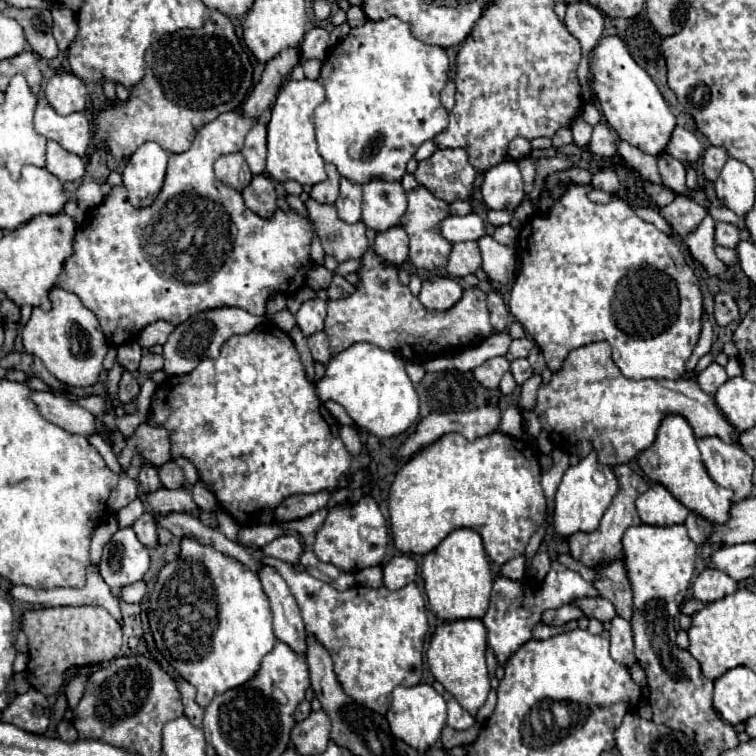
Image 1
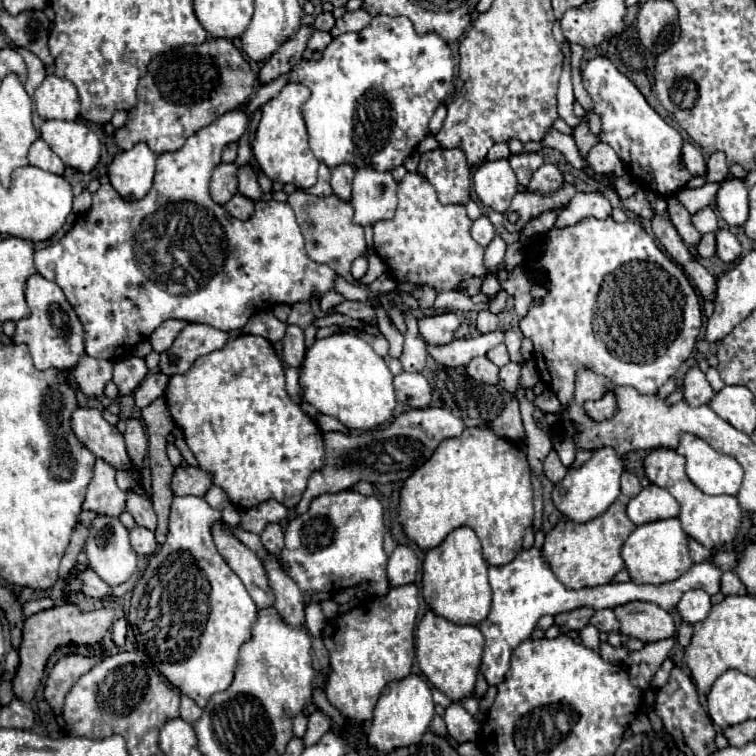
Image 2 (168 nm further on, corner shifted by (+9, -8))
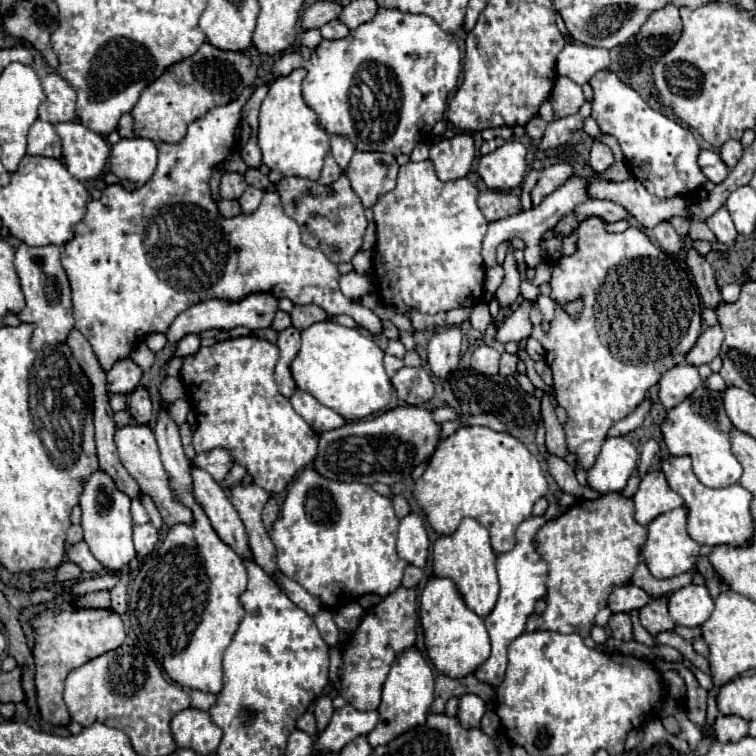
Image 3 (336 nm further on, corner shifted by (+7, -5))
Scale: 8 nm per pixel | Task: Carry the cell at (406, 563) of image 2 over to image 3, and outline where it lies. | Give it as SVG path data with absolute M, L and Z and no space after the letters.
M409 513L401 519L397 533L397 553L401 559L415 567L423 567L429 555L429 537L425 521L417 513Z

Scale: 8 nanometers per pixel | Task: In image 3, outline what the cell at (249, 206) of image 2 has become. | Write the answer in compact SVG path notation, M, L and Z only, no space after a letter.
M219 199L217 201L217 207L219 207L219 213L223 217L235 217L241 213L241 207L239 207L239 201L225 201L225 199Z

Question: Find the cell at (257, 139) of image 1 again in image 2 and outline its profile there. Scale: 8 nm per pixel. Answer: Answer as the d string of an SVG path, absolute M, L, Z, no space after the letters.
M245 164L239 168L239 192L251 200L259 200L261 196L261 188L259 188L259 182L257 182L257 174L255 170L251 168L251 164Z

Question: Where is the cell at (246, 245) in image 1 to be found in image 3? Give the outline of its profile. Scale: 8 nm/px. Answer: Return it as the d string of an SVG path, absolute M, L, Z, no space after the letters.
M245 87L229 105L211 109L193 121L183 141L161 143L157 169L143 187L127 191L123 185L109 185L101 199L89 201L85 219L75 225L75 239L61 247L61 263L71 283L75 327L91 343L103 371L127 359L131 349L141 343L145 335L165 333L179 313L213 297L237 301L237 297L245 297L245 293L277 293L279 299L287 297L295 305L315 303L331 315L351 315L369 333L383 333L383 323L371 309L351 303L339 291L341 273L337 265L321 251L309 249L301 241L299 225L281 213L281 201L275 191L267 191L259 209L251 215L237 215L231 219L219 215L215 199L209 193L209 179L213 167L223 163L235 147L235 131L251 93L253 87Z

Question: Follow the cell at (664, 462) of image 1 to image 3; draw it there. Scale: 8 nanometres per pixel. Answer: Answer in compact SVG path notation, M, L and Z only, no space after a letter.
M667 457L661 471L665 473L669 487L679 493L689 511L689 535L701 545L729 545L729 547L749 547L755 535L755 523L749 511L753 495L741 485L729 485L725 489L707 489L691 469L691 457Z

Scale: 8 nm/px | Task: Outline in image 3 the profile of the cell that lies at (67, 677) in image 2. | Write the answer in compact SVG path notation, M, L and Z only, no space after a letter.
M45 609L29 619L35 633L33 659L35 659L35 687L37 703L43 721L51 725L69 725L71 715L63 701L63 685L69 671L85 665L89 659L99 657L111 649L123 645L127 633L121 617L109 609Z

